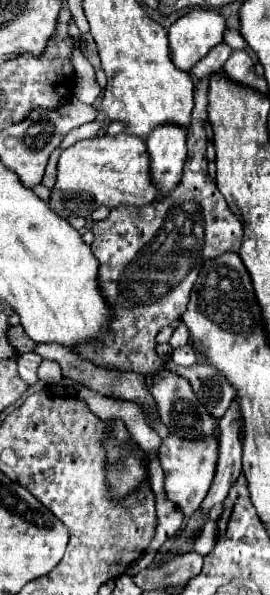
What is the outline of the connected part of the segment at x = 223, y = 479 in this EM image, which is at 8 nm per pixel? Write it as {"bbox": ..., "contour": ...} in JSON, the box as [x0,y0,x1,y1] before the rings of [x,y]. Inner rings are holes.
{"bbox":[202,403,242,515],"contour":[[[236,403],[230,405],[226,415],[218,421],[218,465],[216,465],[216,475],[212,481],[212,487],[202,503],[204,515],[208,513],[210,507],[216,503],[222,503],[224,497],[228,495],[230,485],[238,479],[242,473],[242,443],[240,443],[240,409]]]}

